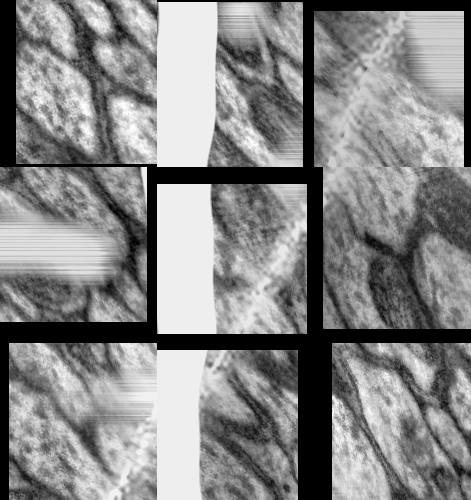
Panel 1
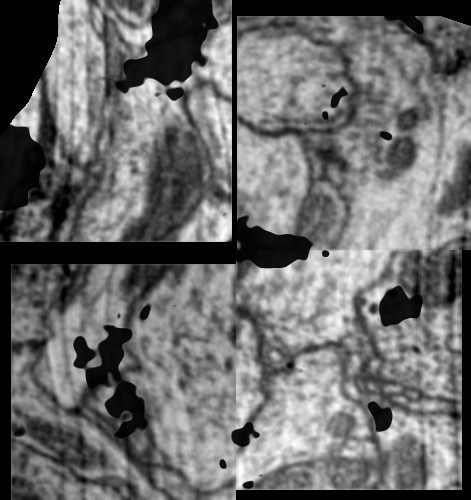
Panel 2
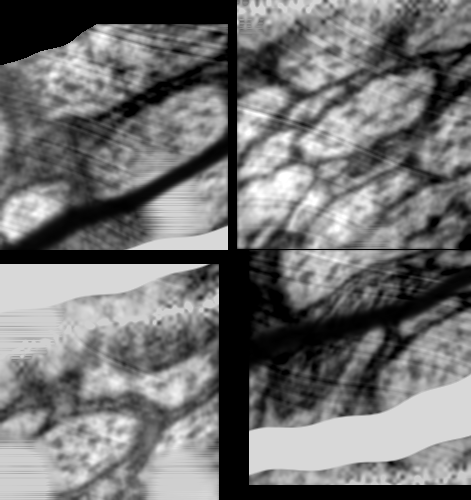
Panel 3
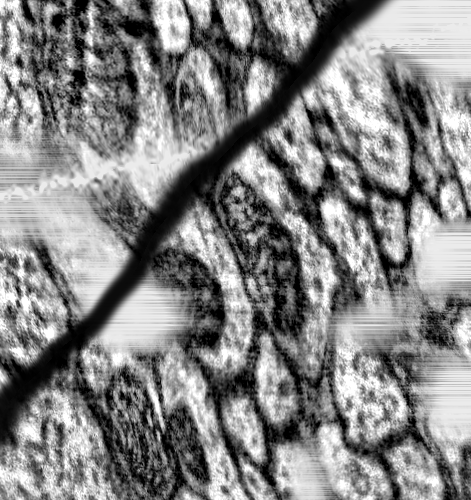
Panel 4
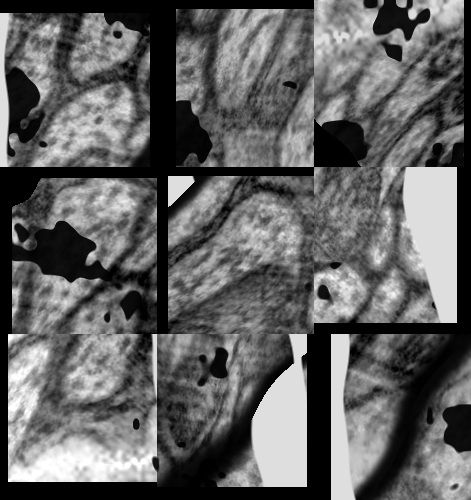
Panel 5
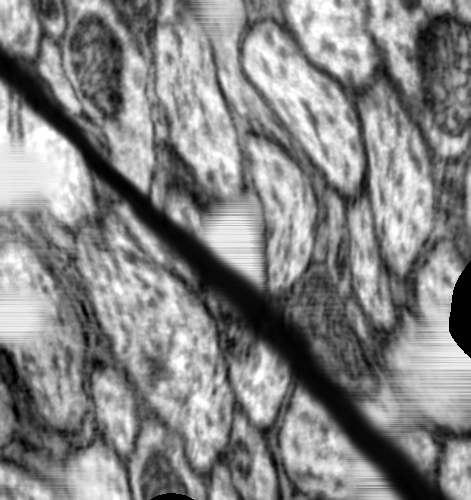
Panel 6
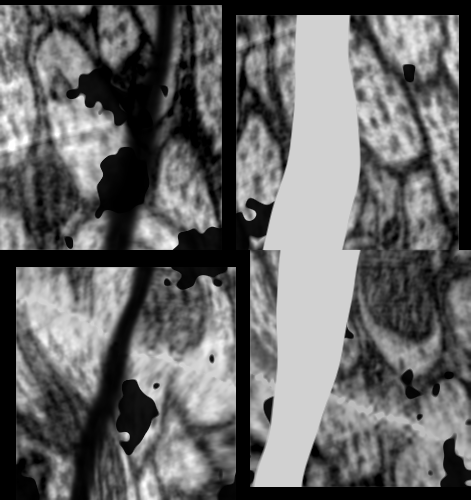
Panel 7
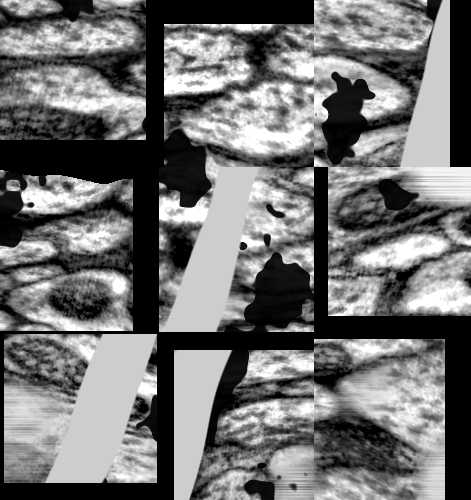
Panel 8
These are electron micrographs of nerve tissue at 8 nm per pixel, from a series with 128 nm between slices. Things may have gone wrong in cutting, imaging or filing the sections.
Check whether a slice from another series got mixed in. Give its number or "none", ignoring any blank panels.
2

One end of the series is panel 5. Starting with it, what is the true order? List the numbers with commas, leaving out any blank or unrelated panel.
5, 6, 7, 1, 8, 3, 4

